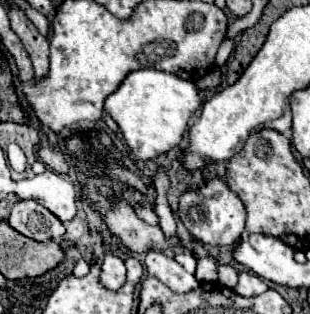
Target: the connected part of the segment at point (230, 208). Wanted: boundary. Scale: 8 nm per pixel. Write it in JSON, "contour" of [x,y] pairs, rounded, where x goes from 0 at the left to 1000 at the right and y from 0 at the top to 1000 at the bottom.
{"contour":[[[677,573],[658,599],[632,611],[600,611],[581,631],[581,669],[574,669],[581,707],[600,720],[600,732],[626,752],[626,764],[645,764],[658,777],[684,783],[742,783],[774,758],[787,739],[787,650],[774,631],[729,592],[723,573]]]}

